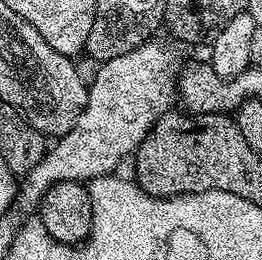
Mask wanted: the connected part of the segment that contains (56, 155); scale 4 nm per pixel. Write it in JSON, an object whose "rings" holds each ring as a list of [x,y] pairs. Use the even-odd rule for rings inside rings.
{"rings":[[[153,38],[146,44],[139,44],[134,50],[118,58],[110,58],[99,65],[96,77],[87,85],[88,97],[85,108],[78,115],[77,124],[69,133],[59,137],[47,149],[44,156],[28,172],[23,173],[17,189],[16,206],[24,212],[35,213],[40,207],[40,199],[58,182],[87,182],[97,180],[117,171],[116,163],[123,156],[131,157],[136,148],[146,138],[146,134],[156,125],[156,120],[173,107],[172,99],[178,96],[178,63],[176,52],[168,44],[159,44]]]}

